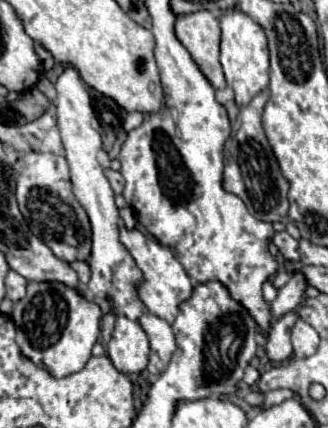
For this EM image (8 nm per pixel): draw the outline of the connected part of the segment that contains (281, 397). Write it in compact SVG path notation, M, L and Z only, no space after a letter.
M272 390L266 394L266 400L264 400L264 408L270 408L270 406L276 406L280 402L284 402L286 398L292 398L294 392L292 390Z

